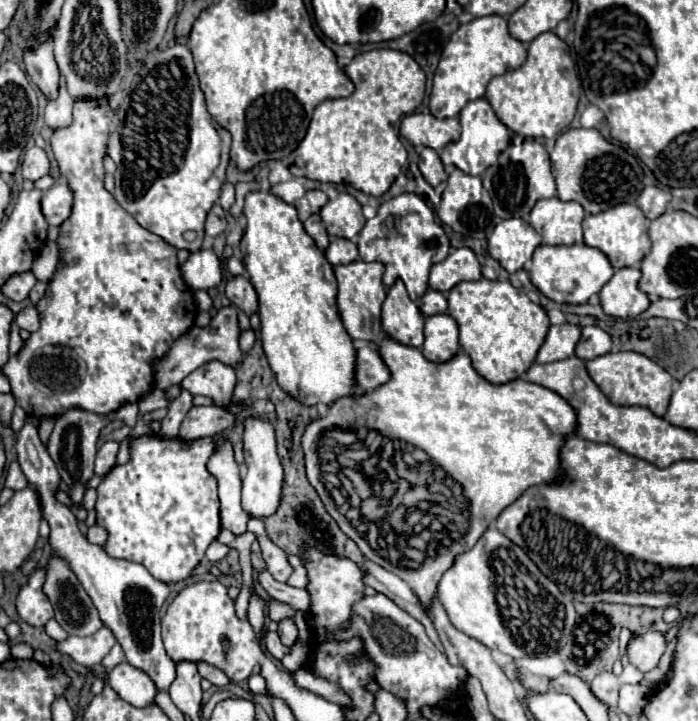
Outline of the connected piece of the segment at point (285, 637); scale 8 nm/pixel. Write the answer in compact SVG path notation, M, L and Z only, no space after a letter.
M282 620L278 624L278 634L280 634L280 640L284 646L292 646L298 638L298 628L296 628L294 620Z

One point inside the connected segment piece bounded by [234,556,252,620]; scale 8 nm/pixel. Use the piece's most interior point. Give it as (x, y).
(242, 603)

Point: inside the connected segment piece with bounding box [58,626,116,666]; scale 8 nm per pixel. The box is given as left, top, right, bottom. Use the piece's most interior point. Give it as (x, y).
(90, 650)

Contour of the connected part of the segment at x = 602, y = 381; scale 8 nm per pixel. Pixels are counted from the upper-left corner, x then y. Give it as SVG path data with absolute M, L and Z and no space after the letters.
M608 352L586 362L588 374L602 394L616 406L644 406L656 416L664 416L672 396L672 376L656 362L638 352Z

